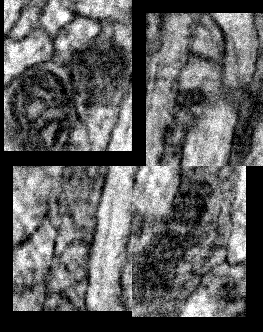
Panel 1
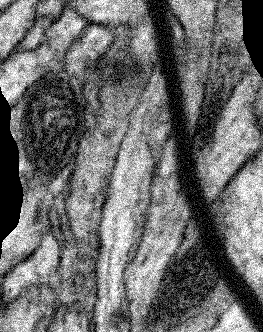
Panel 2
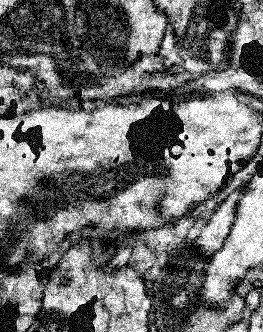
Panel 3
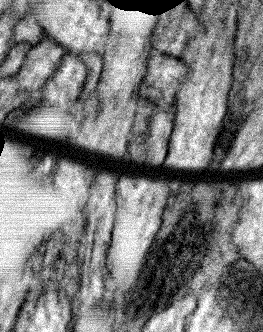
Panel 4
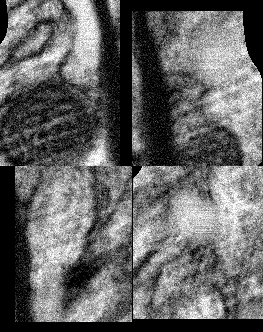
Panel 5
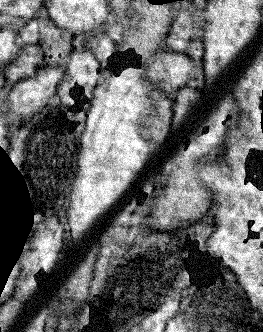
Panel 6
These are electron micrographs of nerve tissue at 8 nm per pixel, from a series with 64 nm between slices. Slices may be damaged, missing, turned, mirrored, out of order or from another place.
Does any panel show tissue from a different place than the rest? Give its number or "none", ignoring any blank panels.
3

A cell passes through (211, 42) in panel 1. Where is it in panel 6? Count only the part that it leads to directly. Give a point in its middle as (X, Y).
(187, 23)

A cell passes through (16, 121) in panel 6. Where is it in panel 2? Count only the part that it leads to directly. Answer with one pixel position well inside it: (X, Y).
(63, 34)

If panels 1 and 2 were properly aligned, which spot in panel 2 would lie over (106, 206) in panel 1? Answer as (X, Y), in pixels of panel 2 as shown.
(109, 222)

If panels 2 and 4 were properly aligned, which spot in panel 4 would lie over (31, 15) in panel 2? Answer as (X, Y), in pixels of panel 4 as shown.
(12, 38)

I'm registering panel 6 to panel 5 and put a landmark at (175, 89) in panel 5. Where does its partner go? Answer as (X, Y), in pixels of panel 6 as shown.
(190, 225)

